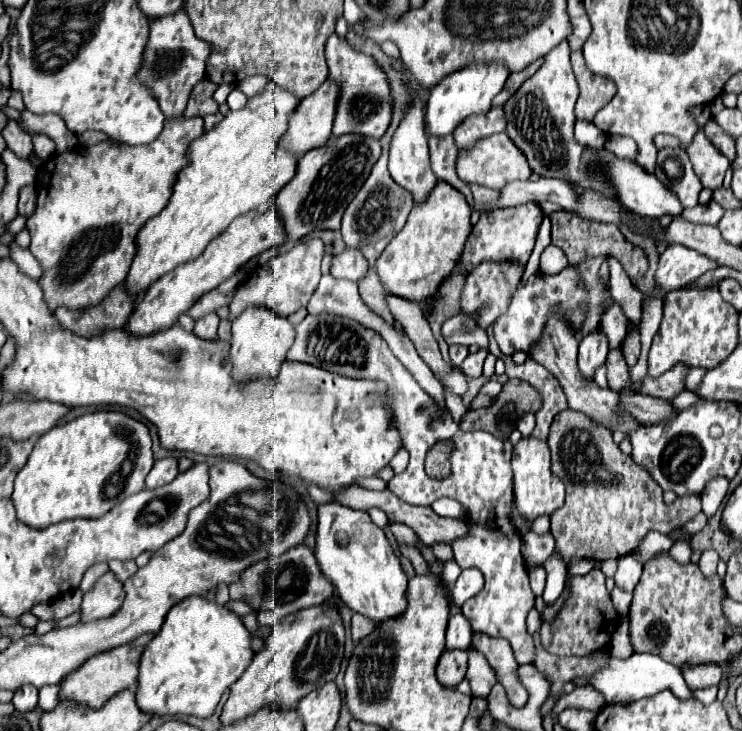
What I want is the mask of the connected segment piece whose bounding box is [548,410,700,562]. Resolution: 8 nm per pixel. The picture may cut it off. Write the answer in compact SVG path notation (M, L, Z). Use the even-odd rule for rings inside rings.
M560 412L550 428L548 444L552 450L552 472L566 486L564 506L550 514L550 532L556 538L556 550L564 556L564 562L574 556L596 562L622 558L632 554L650 530L670 534L700 512L698 496L682 496L672 504L664 504L656 480L630 456L622 454L606 426L596 424L582 412Z

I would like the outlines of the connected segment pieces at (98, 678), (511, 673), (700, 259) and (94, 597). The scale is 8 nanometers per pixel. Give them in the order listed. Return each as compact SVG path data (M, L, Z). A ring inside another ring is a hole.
M142 634L130 644L124 644L106 652L100 652L92 656L90 660L84 662L84 666L78 666L74 672L70 672L60 686L60 702L74 702L74 704L84 704L92 710L100 710L106 700L116 696L122 690L136 688L136 676L138 676L138 662L144 646L154 638L154 634ZM133 644L136 644L133 648ZM116 678L116 680L108 680Z
M474 632L472 644L478 648L478 652L482 652L486 656L488 664L496 672L496 680L504 687L510 704L515 708L524 707L528 701L528 692L522 690L525 687L518 678L518 664L514 660L510 644L502 638L494 640L494 638L490 638L486 634L478 634L478 632Z
M680 244L668 246L668 250L660 256L658 270L654 276L656 290L652 296L668 294L672 290L680 290L696 282L704 272L718 268L720 264L714 264L714 260L708 260L706 256L700 256L698 252L684 248Z
M108 572L102 578L98 578L92 590L88 590L82 596L80 620L84 622L84 616L86 616L86 622L108 618L122 606L122 602L124 602L122 584L114 578L112 572Z

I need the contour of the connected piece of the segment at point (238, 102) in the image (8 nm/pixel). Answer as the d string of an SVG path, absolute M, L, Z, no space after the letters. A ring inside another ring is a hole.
M232 90L230 96L228 96L228 100L226 100L226 104L228 104L230 110L238 110L240 106L246 106L246 102L248 102L248 98L240 90Z

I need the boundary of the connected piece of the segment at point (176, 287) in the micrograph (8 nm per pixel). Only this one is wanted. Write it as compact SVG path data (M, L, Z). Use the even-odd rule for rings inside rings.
M254 210L244 216L238 216L218 238L214 238L206 246L206 250L200 254L200 258L186 262L186 264L174 268L172 272L164 274L162 278L158 278L146 290L142 300L136 304L136 310L132 312L126 328L132 334L146 336L160 328L172 326L176 322L176 318L180 314L184 314L202 294L214 290L220 282L224 282L234 272L238 272L240 266L244 266L250 258L254 258L256 254L260 254L272 246L280 246L284 242L286 242L286 232L284 232L282 220L276 214L276 210L264 210L264 212Z

